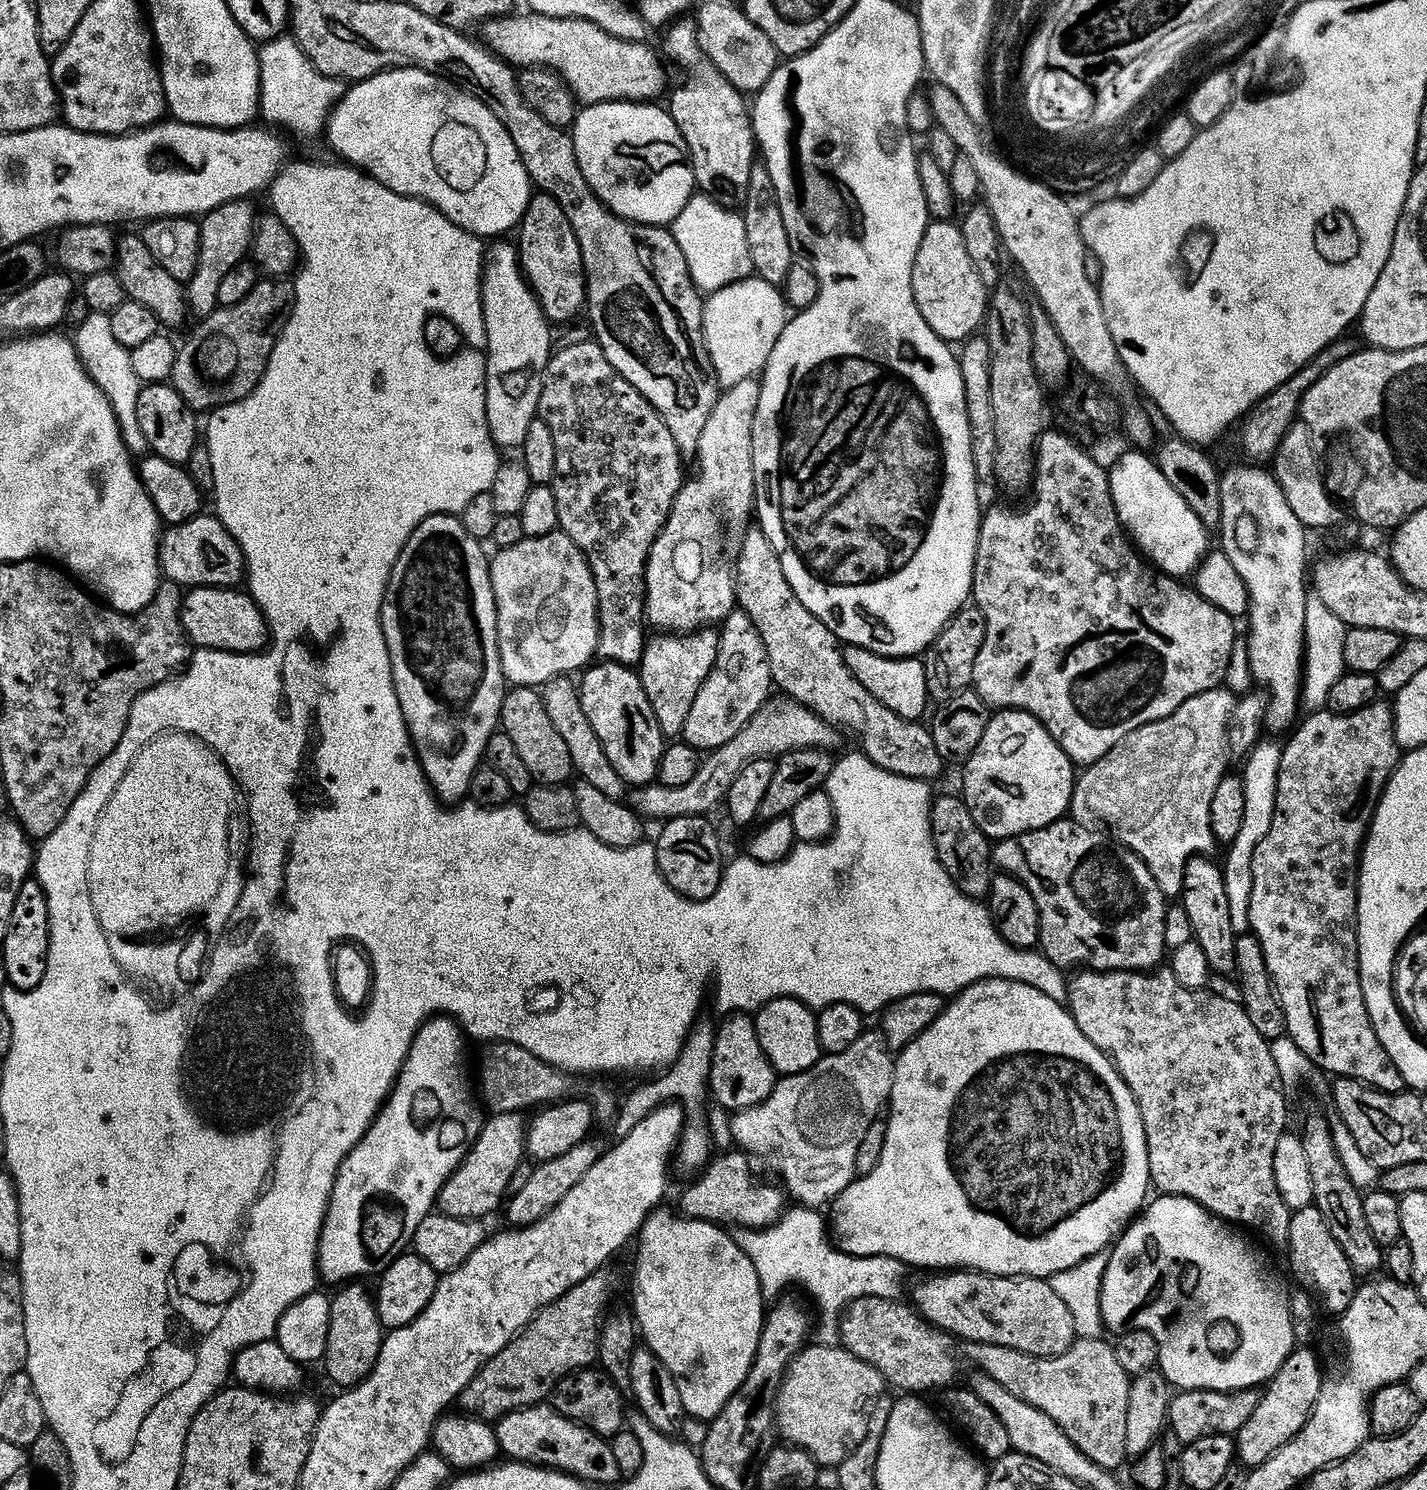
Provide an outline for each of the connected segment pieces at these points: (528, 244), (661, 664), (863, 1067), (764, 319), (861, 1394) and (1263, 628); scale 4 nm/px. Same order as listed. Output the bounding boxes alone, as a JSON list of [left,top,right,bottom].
[[515,191,586,322],[638,626,718,738],[731,1031,893,1205],[702,274,790,389],[776,1343,885,1466],[1218,464,1310,732]]

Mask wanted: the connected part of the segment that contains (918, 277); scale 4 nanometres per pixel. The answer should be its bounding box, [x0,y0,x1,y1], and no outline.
[912,218,990,342]

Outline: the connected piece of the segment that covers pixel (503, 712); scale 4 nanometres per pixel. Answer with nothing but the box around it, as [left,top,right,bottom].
[498,687,573,784]

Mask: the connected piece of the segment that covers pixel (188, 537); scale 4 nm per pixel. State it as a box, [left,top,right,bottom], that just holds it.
[160,514,246,588]

